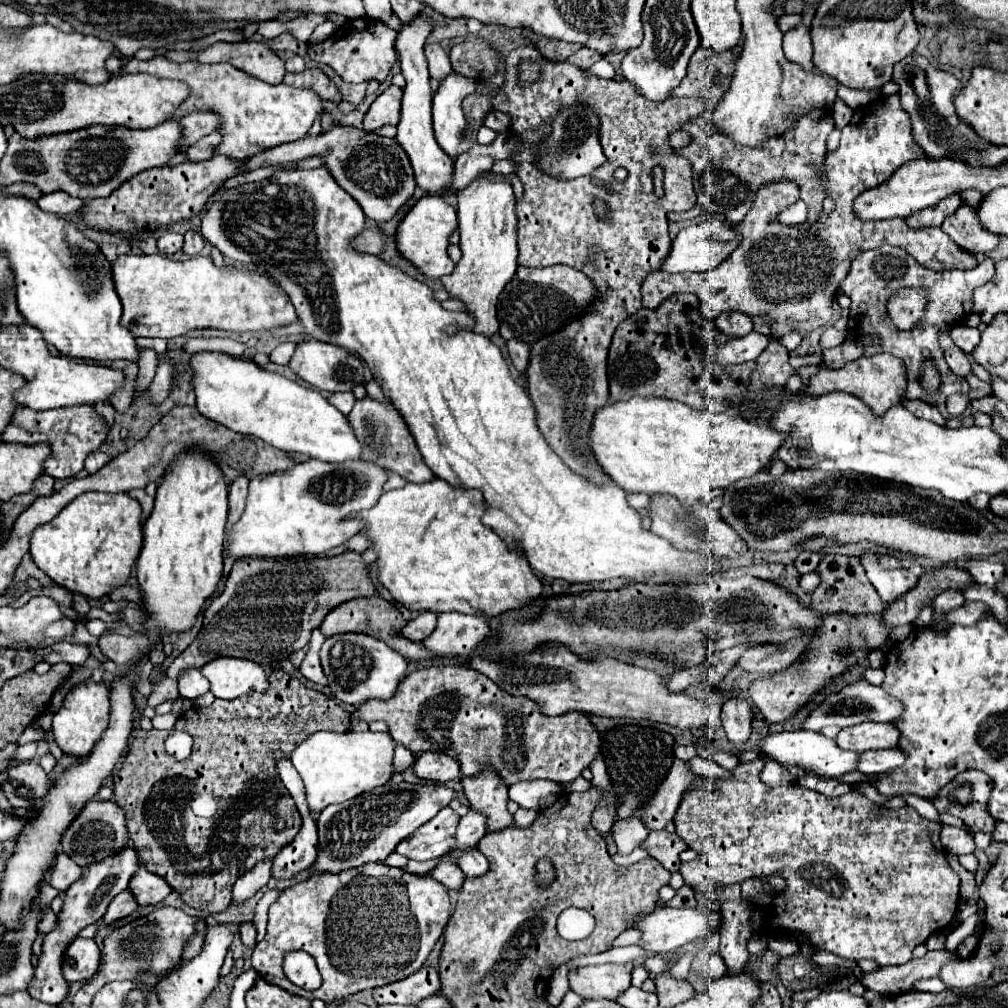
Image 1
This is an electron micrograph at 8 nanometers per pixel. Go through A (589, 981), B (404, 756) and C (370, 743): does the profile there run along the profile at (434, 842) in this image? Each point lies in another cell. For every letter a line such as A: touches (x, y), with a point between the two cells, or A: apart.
A: apart
B: apart
C: apart

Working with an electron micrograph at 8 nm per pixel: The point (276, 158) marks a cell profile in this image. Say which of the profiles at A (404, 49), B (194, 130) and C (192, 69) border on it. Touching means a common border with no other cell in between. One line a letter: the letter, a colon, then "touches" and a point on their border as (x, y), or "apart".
A: touches (408, 158)
B: apart
C: touches (272, 147)

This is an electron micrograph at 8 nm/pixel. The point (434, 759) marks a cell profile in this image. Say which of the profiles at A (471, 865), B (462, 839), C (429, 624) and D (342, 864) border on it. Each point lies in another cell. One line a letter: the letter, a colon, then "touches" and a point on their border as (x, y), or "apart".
A: apart
B: apart
C: apart
D: touches (435, 782)

